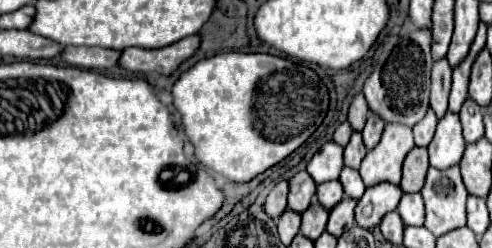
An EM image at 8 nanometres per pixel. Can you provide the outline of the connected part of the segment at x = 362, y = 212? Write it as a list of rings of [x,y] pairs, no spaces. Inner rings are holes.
[[[380,183],[372,189],[366,189],[356,205],[356,221],[364,229],[372,229],[380,223],[380,219],[398,207],[402,197],[400,185]]]

